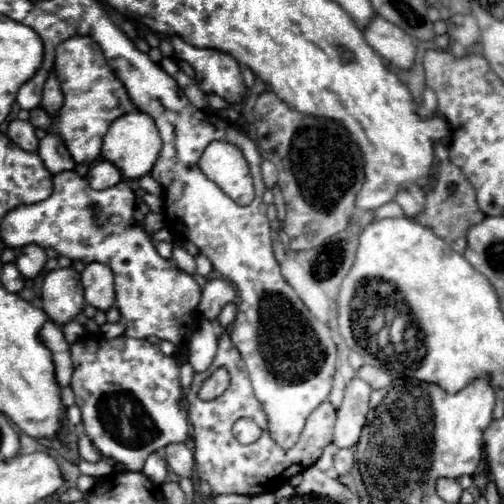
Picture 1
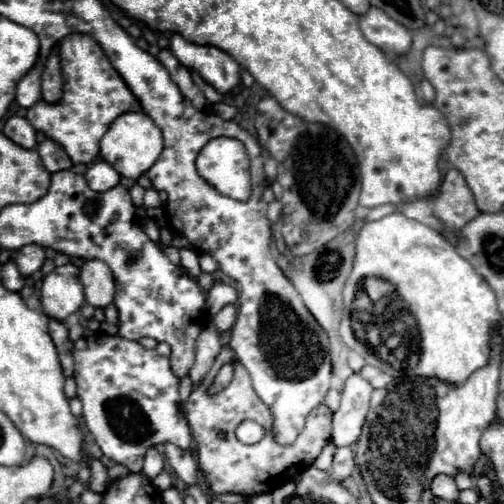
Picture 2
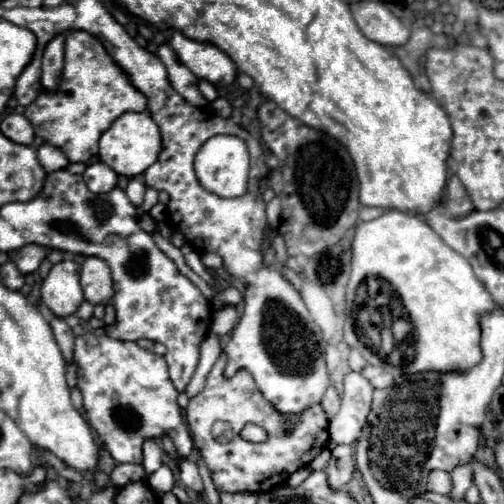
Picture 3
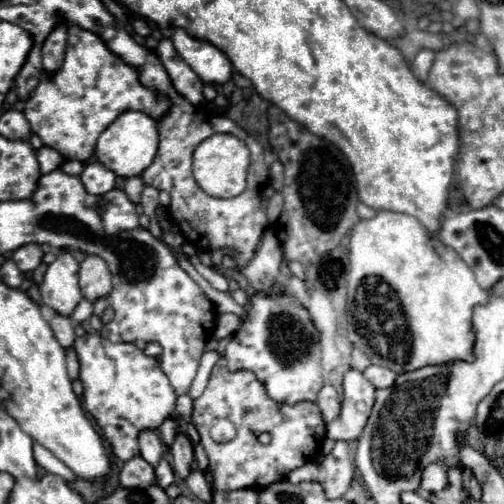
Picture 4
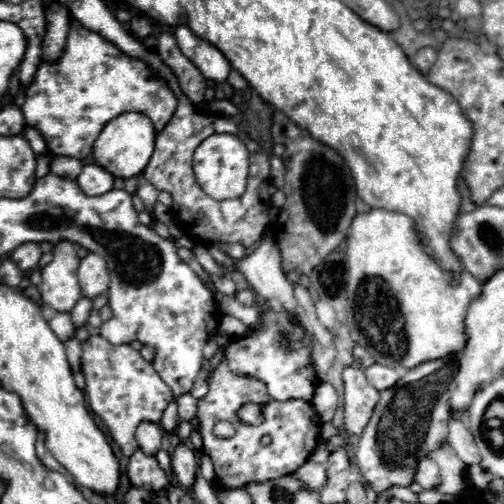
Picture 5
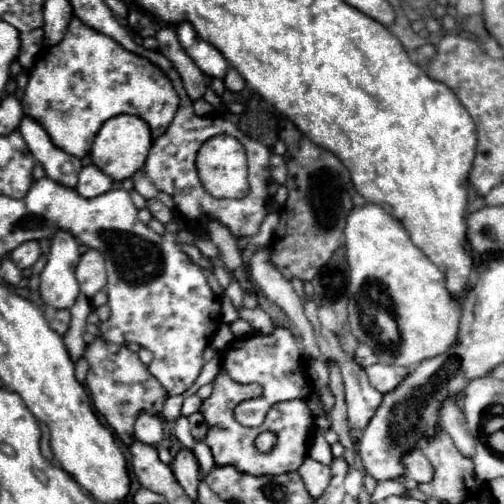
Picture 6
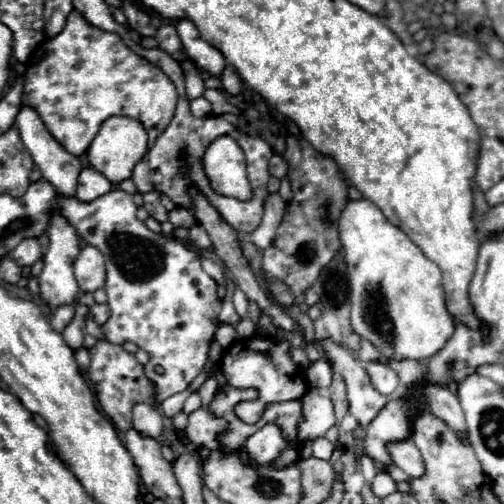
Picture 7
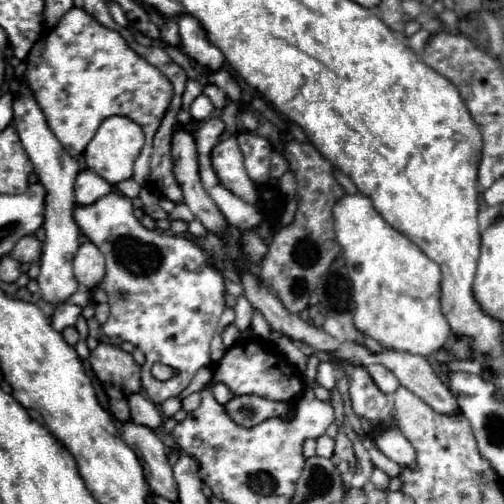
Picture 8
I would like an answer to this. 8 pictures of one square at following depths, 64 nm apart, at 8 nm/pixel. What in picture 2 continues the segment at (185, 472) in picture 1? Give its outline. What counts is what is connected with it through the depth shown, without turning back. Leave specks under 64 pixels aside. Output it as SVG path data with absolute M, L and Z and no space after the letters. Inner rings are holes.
M166 444L166 458L182 482L186 482L186 484L198 482L198 464L190 450L182 450L174 444Z

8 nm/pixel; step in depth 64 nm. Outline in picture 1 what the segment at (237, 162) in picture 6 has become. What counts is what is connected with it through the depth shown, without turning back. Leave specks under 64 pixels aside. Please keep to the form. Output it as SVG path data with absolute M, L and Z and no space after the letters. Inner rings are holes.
M212 142L200 158L200 170L236 204L248 206L254 200L254 184L248 164L234 144Z

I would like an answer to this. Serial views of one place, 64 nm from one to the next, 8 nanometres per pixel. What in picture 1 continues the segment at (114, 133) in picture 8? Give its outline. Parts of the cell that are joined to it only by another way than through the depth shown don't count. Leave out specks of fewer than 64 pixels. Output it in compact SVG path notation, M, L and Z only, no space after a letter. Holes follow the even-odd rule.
M134 110L134 112L124 114L124 116L120 116L118 120L112 122L110 130L104 136L102 156L108 162L116 164L116 168L120 168L124 178L140 180L142 176L150 174L150 170L152 170L152 166L154 166L154 162L160 154L160 148L162 148L162 140L160 140L160 134L158 134L154 120L148 114Z

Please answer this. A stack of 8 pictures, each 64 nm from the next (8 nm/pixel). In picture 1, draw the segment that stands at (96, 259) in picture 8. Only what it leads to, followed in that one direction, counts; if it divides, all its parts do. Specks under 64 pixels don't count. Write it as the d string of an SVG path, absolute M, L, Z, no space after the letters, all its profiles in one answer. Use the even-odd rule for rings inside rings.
M92 262L82 272L82 288L84 298L90 306L96 310L106 312L112 308L116 296L114 296L114 274L106 264Z

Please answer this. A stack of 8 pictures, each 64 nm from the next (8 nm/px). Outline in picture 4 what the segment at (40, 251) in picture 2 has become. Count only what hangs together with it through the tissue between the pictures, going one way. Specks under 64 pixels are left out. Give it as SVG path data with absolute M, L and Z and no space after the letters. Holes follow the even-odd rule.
M26 244L24 248L18 248L12 254L12 260L18 264L18 268L22 272L32 272L42 262L42 256L44 256L44 252L38 244Z

